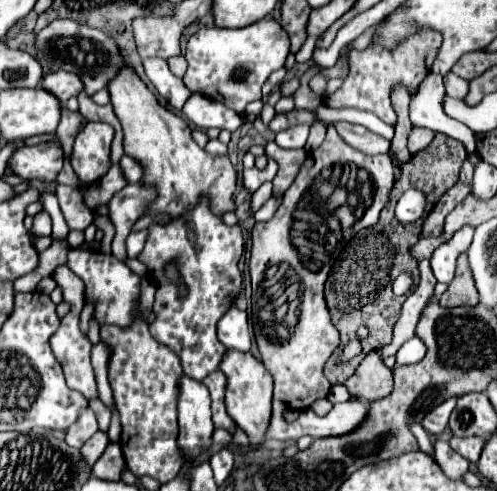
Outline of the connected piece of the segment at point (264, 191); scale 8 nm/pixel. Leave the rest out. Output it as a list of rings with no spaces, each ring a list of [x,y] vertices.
[[[265,182],[253,193],[250,212],[254,213],[272,196],[272,182]]]

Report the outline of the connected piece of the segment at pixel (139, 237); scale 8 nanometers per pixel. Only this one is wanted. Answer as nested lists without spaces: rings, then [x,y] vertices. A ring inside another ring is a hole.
[[[147,228],[129,234],[129,238],[127,238],[127,256],[129,256],[129,258],[137,258],[137,254],[139,254],[139,252],[143,250],[143,246],[145,246],[147,234],[149,234]]]

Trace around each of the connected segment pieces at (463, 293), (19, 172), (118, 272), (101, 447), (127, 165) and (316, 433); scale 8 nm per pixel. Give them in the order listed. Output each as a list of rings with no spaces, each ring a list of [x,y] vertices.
[[[465,254],[457,261],[455,277],[449,284],[447,292],[441,296],[439,304],[443,308],[455,308],[455,306],[475,306],[479,304],[477,290],[473,286],[473,276],[469,274],[469,264]]]
[[[45,142],[39,146],[23,146],[9,158],[9,170],[23,180],[55,182],[63,166],[63,152],[55,142]]]
[[[71,248],[67,252],[67,266],[83,280],[85,284],[85,302],[93,302],[93,318],[103,324],[119,326],[119,328],[129,328],[139,316],[151,324],[155,320],[155,312],[147,310],[141,306],[141,278],[131,272],[121,260],[117,260],[109,252],[101,250],[79,250]]]
[[[95,432],[83,446],[81,446],[81,458],[83,458],[83,462],[87,464],[87,468],[89,468],[89,474],[93,474],[91,470],[93,470],[93,464],[101,458],[101,454],[105,452],[105,448],[107,448],[107,444],[109,444],[109,438],[107,438],[107,434],[105,432]]]
[[[123,156],[121,158],[121,168],[123,168],[123,174],[125,174],[125,178],[129,180],[129,182],[139,182],[143,176],[143,172],[145,170],[141,170],[143,166],[137,162],[137,160],[133,160],[133,158],[129,158],[129,156]]]
[[[341,402],[331,408],[331,412],[323,418],[315,416],[311,410],[305,410],[295,422],[285,422],[281,406],[273,406],[267,440],[297,440],[301,436],[317,438],[329,438],[329,436],[345,436],[355,432],[367,418],[369,404],[363,402]]]

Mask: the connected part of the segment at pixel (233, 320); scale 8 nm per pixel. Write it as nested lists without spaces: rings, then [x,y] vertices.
[[[235,306],[229,308],[217,322],[217,338],[225,348],[247,352],[251,348],[251,334],[247,314]]]

